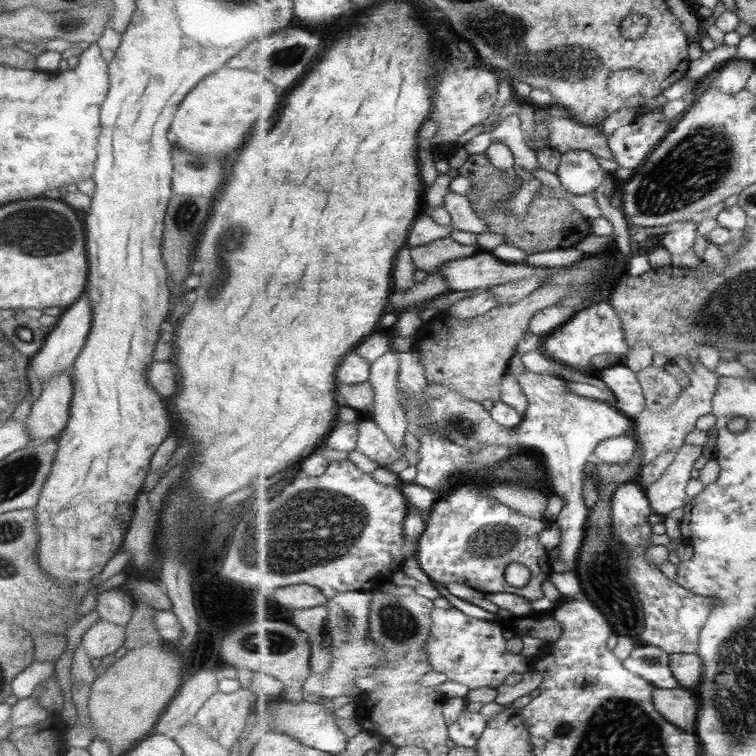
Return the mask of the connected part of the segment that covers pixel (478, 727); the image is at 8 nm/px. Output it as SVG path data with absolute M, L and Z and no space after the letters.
M467 709L459 720L449 724L450 739L455 742L456 746L476 748L487 723L488 719L482 718L480 713Z

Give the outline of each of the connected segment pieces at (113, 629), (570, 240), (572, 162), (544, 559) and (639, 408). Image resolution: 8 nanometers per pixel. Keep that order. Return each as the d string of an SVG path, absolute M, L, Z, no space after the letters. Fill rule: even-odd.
M98 619L82 635L80 645L90 659L102 659L109 656L124 644L125 627Z
M486 154L470 155L469 160L460 167L460 176L471 179L477 190L469 197L473 210L481 220L486 222L488 232L500 234L504 242L524 250L526 254L547 252L547 250L565 250L577 242L583 242L592 234L592 221L585 218L571 202L560 196L535 196L529 205L528 213L522 219L508 215L502 204L515 197L524 182L519 180L517 186L509 186L505 180L506 171L497 168Z
M572 150L564 153L555 174L571 195L585 196L601 189L608 173L592 152Z
M483 481L461 484L455 492L450 492L445 500L439 500L434 505L427 521L427 530L419 542L416 560L422 571L429 576L430 580L442 586L449 583L457 583L469 587L482 594L510 593L520 595L529 601L543 598L543 582L551 580L554 573L552 568L553 559L548 550L541 544L541 533L549 529L553 524L545 517L535 518L521 514L518 510L499 502L496 498L490 498L485 492L487 487L493 484L485 484ZM509 564L525 564L533 578L529 585L524 588L516 588L508 584L506 579Z
M613 360L611 365L601 370L601 380L616 395L615 407L632 418L646 409L646 396L638 373L623 361Z

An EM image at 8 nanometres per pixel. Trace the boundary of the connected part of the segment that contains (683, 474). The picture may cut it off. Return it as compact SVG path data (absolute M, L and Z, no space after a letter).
M685 444L677 451L675 462L665 474L645 489L653 512L661 516L684 508L691 501L686 488L693 474L693 464L703 454L703 447Z

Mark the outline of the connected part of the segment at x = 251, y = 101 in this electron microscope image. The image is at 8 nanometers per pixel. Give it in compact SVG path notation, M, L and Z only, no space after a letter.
M219 68L195 84L195 88L183 97L168 126L170 138L183 150L192 150L195 154L213 154L230 160L229 156L242 147L245 134L253 122L267 122L271 116L275 116L281 104L277 94L277 86L267 80L267 76L259 78L259 74L249 70Z

